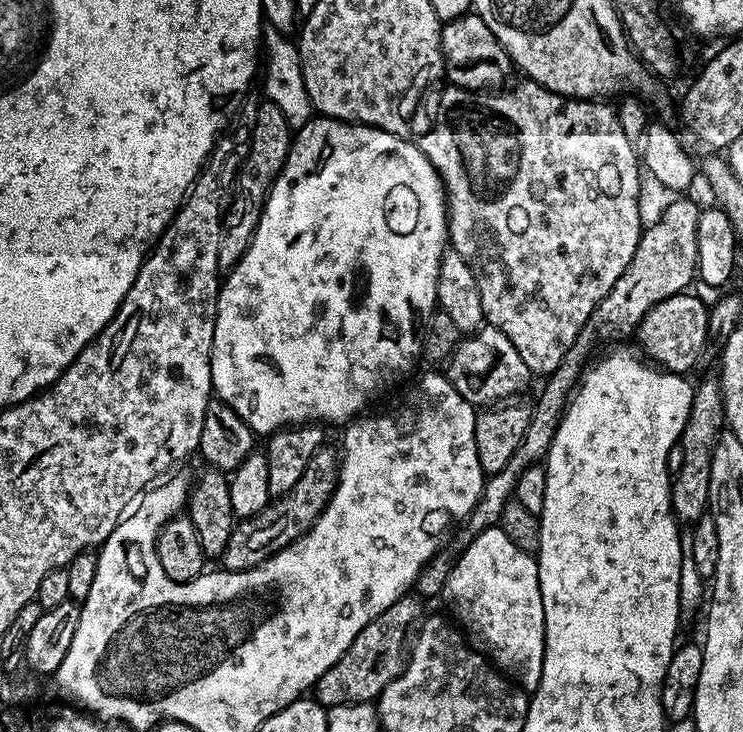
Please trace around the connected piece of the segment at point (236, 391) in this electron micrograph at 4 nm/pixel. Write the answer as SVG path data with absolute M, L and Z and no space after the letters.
M321 115L311 118L295 129L286 162L268 191L254 238L246 254L242 254L240 261L223 277L220 285L212 339L213 393L257 434L271 434L281 428L309 422L347 425L365 411L363 408L387 384L406 375L415 366L416 359L421 359L426 321L438 308L438 270L448 243L448 206L444 183L419 143L384 132L381 128L372 128L369 124L333 120L330 116Z

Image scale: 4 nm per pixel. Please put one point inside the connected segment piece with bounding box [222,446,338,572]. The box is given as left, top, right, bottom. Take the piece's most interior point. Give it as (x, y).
(254, 540)

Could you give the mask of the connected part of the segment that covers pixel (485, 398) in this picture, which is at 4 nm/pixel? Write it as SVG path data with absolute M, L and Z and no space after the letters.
M481 326L475 332L465 335L456 345L446 361L446 375L449 382L473 406L496 406L511 401L528 384L530 373L526 362L514 350L514 342L502 334L502 330Z

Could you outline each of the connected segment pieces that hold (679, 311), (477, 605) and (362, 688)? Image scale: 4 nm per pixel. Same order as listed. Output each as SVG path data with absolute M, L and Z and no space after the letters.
M685 290L658 302L642 318L638 329L640 344L644 347L643 355L653 365L666 372L688 374L688 371L700 360L710 334L709 305L704 305L691 291Z
M499 526L487 528L464 547L442 593L452 603L459 627L473 641L480 640L489 661L529 694L542 682L544 657L544 611L536 562L533 553L514 546Z
M405 594L393 606L387 607L382 614L368 622L358 632L346 653L342 654L342 658L322 674L314 689L314 698L327 709L338 705L366 704L379 699L382 690L400 676L407 664L406 636L410 624L414 626L421 621L422 604L418 596Z

